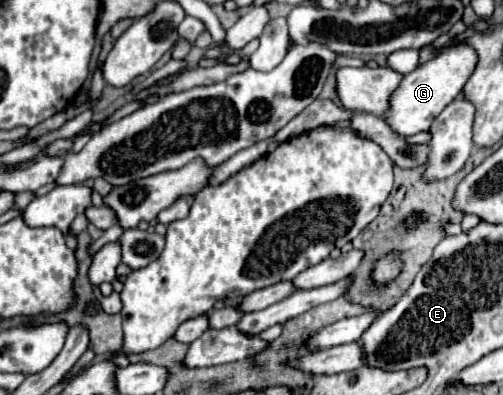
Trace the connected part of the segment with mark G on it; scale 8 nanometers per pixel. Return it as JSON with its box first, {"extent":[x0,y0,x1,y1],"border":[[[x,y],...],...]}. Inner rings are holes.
{"extent":[385,41,479,137],"border":[[[461,41],[451,47],[445,47],[439,55],[435,55],[427,63],[421,63],[415,71],[411,71],[403,79],[401,87],[393,93],[391,111],[385,115],[389,127],[403,137],[427,131],[433,119],[463,91],[467,79],[471,77],[471,71],[475,71],[477,59],[479,57],[475,55],[475,49],[467,41]]]}

